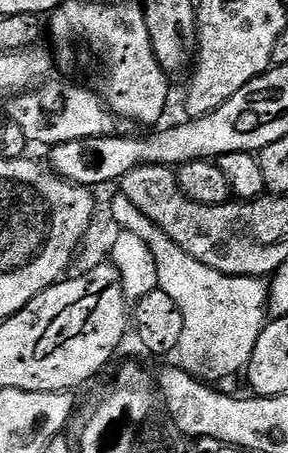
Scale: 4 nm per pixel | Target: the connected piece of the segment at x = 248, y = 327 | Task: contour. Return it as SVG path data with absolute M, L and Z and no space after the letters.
M117 195L109 205L109 213L113 221L124 232L139 235L143 243L155 257L157 272L157 288L167 291L171 299L183 314L183 336L179 339L179 347L175 354L180 368L197 378L202 383L221 383L224 377L233 377L242 372L248 365L255 351L255 343L259 343L259 335L267 324L269 307L269 283L260 277L236 277L223 271L215 271L215 267L207 267L207 263L199 263L199 259L191 259L179 243L172 241L162 229L155 227L139 207L131 203L131 199Z

